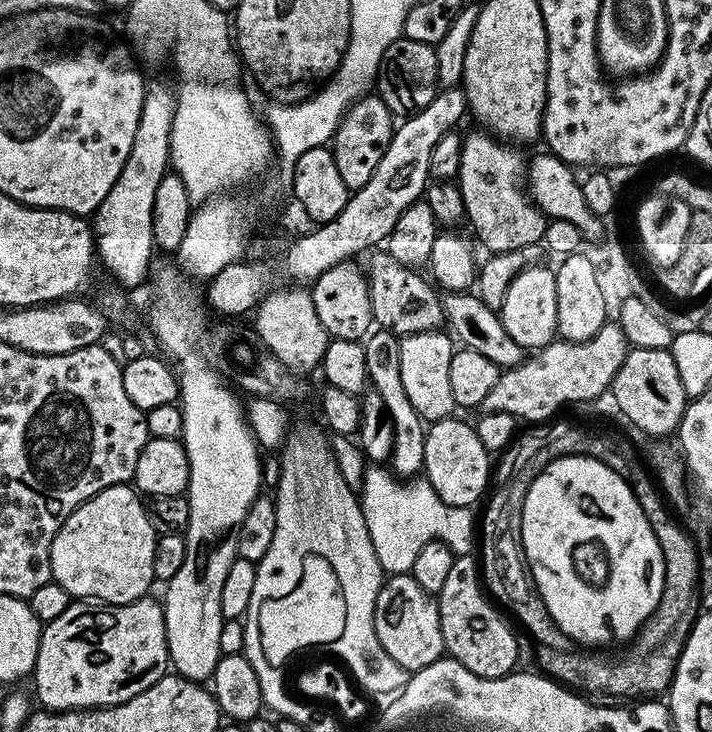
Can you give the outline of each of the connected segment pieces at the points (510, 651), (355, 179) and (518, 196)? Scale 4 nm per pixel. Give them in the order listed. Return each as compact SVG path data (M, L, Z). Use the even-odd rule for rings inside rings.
M475 555L456 556L454 566L450 566L450 575L438 594L436 605L442 622L444 650L451 659L466 666L470 674L478 674L478 678L493 680L512 675L517 667L518 632L515 627L512 629L508 625L507 618L503 616L505 613L490 599L482 583L481 565Z
M369 94L348 105L348 111L340 119L336 134L330 141L332 157L346 182L349 193L353 193L369 182L370 176L382 161L383 152L391 141L394 131L394 117L391 110L381 102L379 95Z
M475 131L469 136L467 134L463 137L460 152L458 183L467 223L469 225L472 223L477 238L488 247L489 253L509 252L510 250L518 250L522 246L541 243L549 219L532 203L526 191L526 156L516 149L519 147L508 142L501 142L487 131Z

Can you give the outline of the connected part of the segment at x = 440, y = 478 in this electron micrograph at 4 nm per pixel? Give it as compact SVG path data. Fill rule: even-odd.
M456 419L433 420L427 425L422 476L430 482L430 486L434 486L434 494L438 494L442 502L450 506L472 508L476 506L476 503L479 505L482 497L489 491L490 454L486 446L482 446L481 440L478 439L475 427L464 420ZM480 495L482 495L481 500Z

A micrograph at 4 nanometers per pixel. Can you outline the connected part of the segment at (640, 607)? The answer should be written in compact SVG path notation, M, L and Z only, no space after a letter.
M559 456L534 478L522 510L522 546L542 602L569 641L620 644L633 639L662 598L662 546L638 498L617 472L589 456Z

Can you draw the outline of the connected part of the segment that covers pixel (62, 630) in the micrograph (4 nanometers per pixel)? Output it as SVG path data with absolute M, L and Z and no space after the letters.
M152 599L129 604L72 602L58 618L47 621L40 633L34 673L39 707L49 712L107 708L130 702L169 675L164 609L159 599Z

